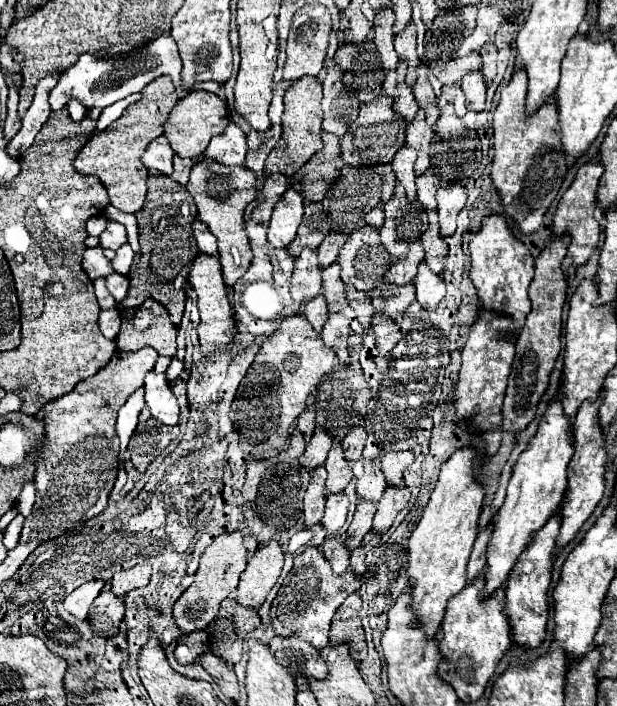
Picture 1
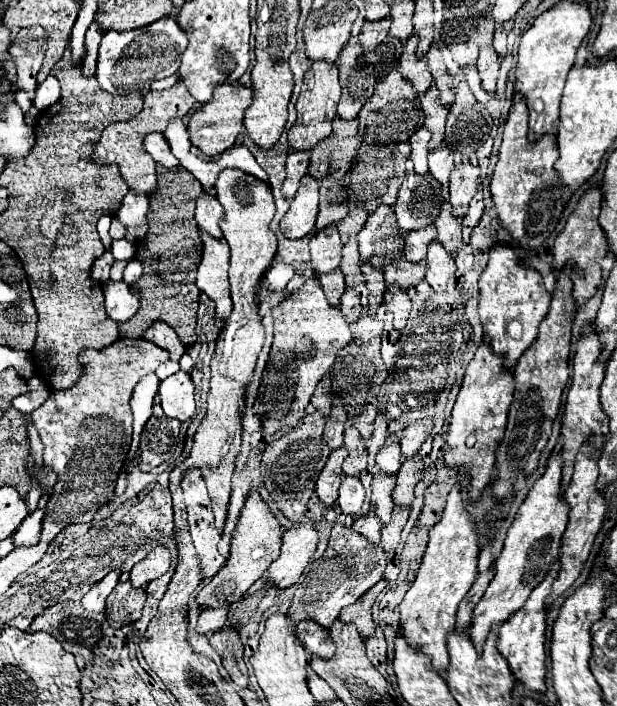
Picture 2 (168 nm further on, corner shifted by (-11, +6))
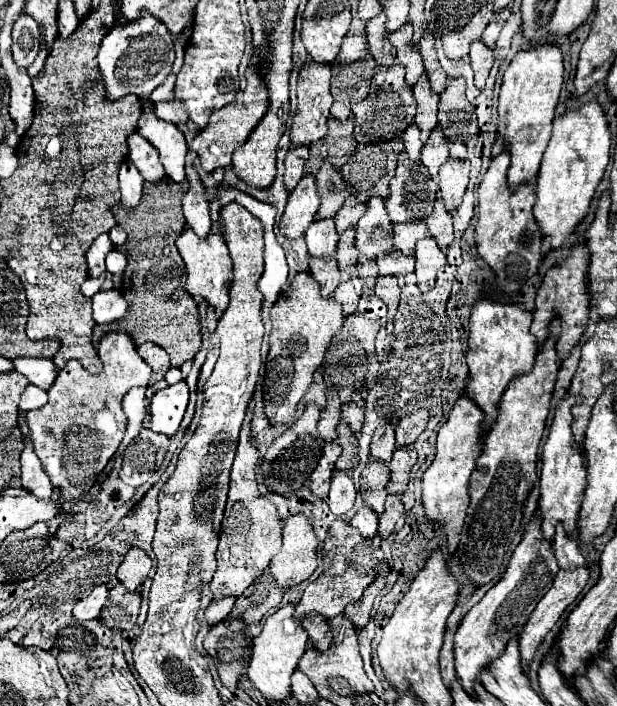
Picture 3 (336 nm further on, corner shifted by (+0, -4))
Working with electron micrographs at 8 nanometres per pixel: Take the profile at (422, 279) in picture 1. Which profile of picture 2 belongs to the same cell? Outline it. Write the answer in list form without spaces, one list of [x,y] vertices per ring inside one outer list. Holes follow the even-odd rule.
[[[439,241],[429,245],[427,253],[427,283],[433,287],[435,293],[443,293],[447,289],[449,277],[455,275],[455,261],[447,255]]]

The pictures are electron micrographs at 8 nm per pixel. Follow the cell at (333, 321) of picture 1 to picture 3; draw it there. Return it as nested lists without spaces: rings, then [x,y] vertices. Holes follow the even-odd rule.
[[[344,283],[334,295],[336,295],[336,299],[344,305],[344,313],[350,315],[350,313],[354,311],[354,307],[356,307],[356,295],[354,295],[354,289],[352,289],[348,283]]]

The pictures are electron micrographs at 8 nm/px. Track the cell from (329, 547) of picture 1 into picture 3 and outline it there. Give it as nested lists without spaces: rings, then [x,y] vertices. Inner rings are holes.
[[[360,507],[356,511],[356,515],[352,517],[350,521],[352,527],[360,529],[360,533],[366,537],[366,539],[372,539],[376,535],[376,529],[378,529],[378,515],[370,511],[370,507]]]

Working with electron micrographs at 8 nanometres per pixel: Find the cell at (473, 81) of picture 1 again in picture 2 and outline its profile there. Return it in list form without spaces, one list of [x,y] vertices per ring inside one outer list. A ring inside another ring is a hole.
[[[491,47],[489,49],[481,49],[479,59],[477,59],[477,69],[479,69],[479,75],[481,75],[483,89],[493,93],[497,77],[499,77],[499,57]]]

